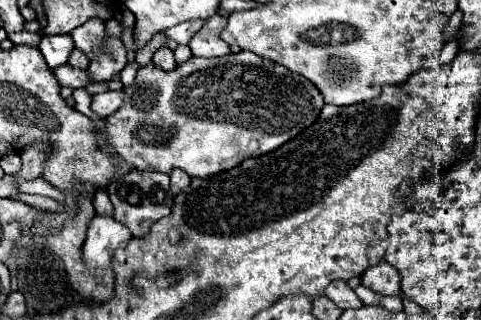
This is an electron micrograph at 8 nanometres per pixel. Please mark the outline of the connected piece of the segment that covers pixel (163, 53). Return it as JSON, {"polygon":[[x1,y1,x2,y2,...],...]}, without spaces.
{"polygon":[[160,47,156,53,154,53,154,65,158,65,160,69,164,71,174,71,176,69,176,61,174,61,174,53,168,49,168,47]]}

